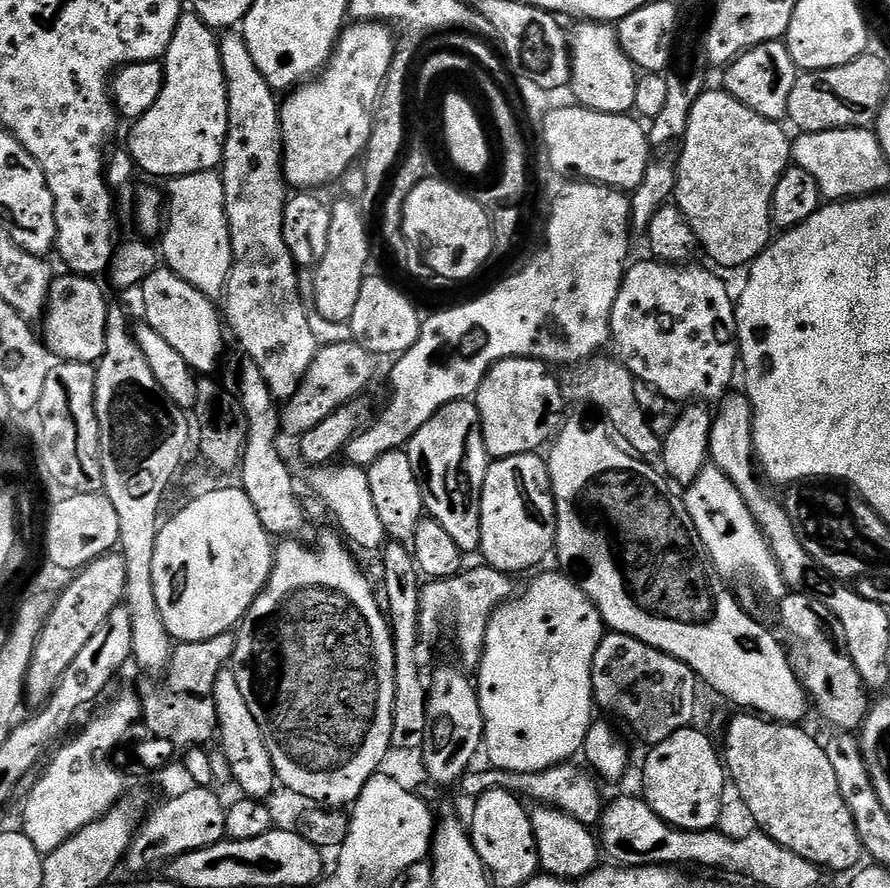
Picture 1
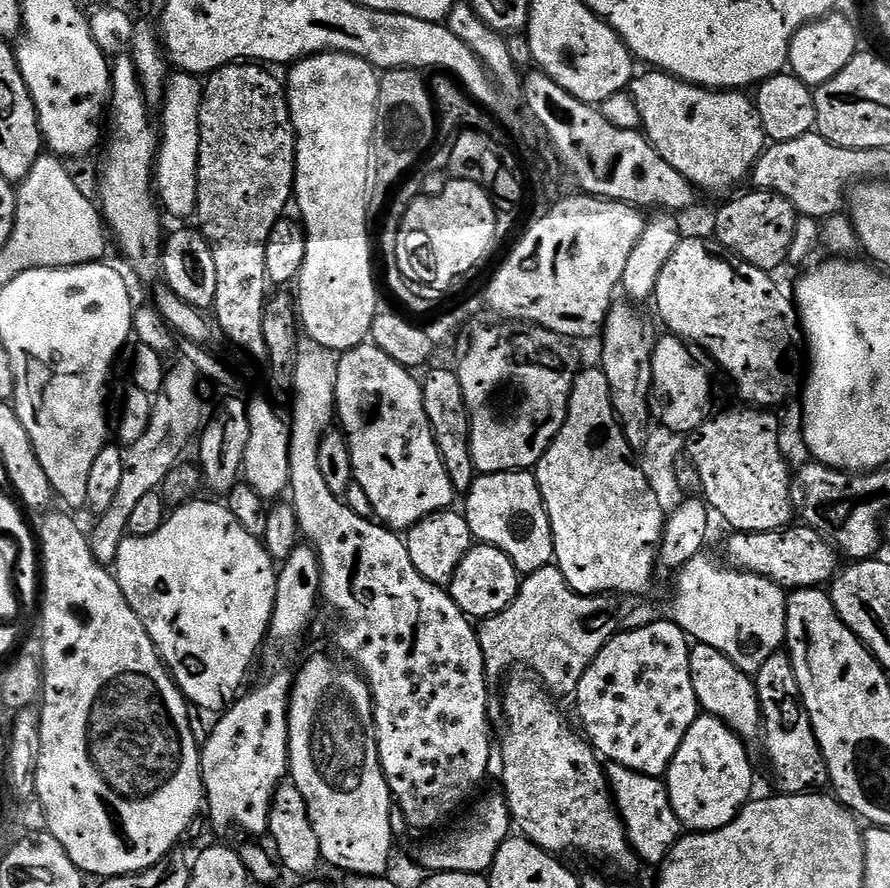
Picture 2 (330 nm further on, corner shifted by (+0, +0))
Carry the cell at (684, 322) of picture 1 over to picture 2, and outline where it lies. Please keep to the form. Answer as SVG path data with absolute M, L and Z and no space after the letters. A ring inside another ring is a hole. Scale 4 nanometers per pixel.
M679 338L667 339L661 339L652 350L650 408L655 419L657 416L661 420L659 423L663 427L677 434L691 434L707 422L714 412L712 409L713 365L703 351L693 350Z

